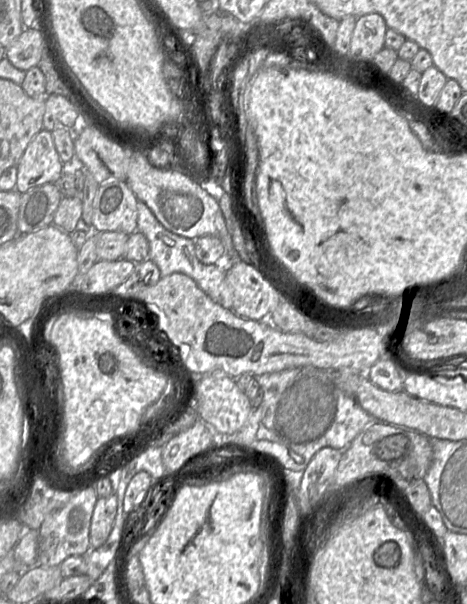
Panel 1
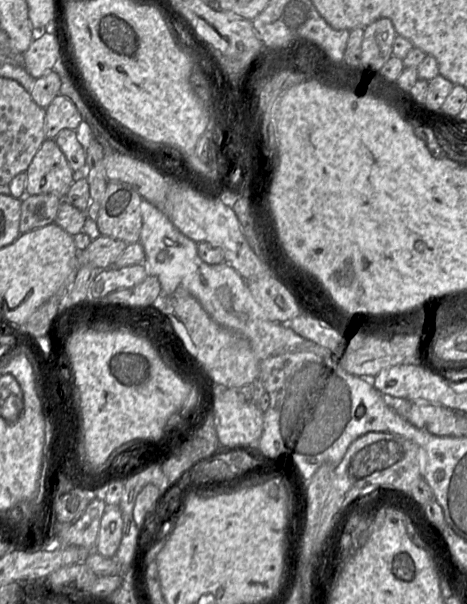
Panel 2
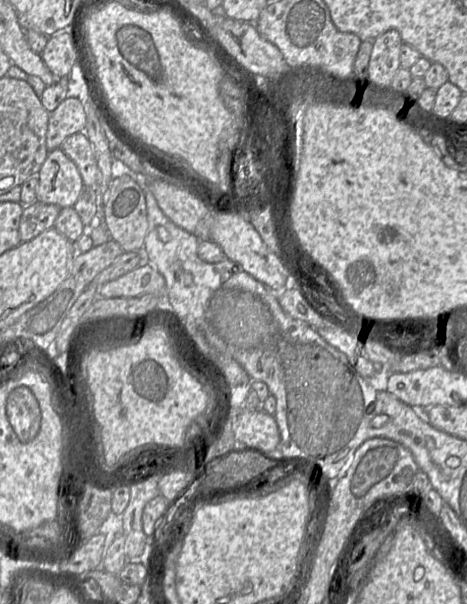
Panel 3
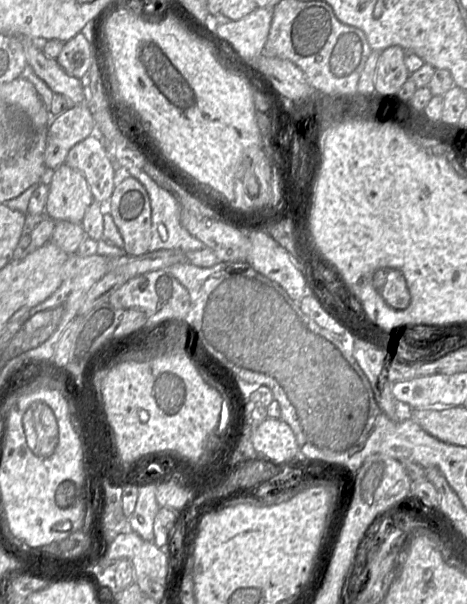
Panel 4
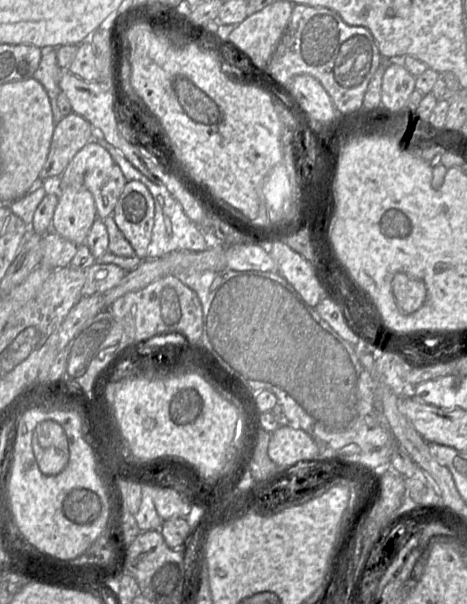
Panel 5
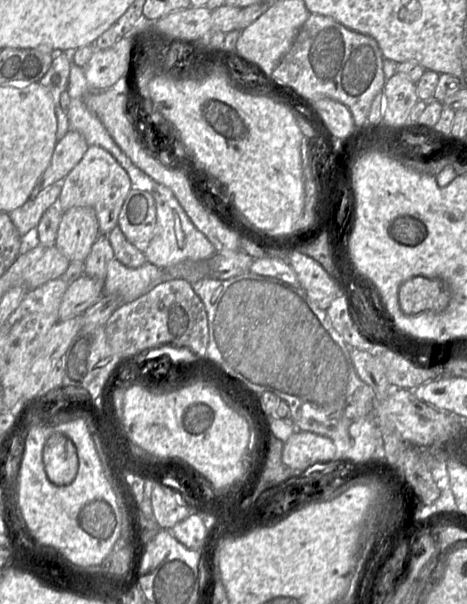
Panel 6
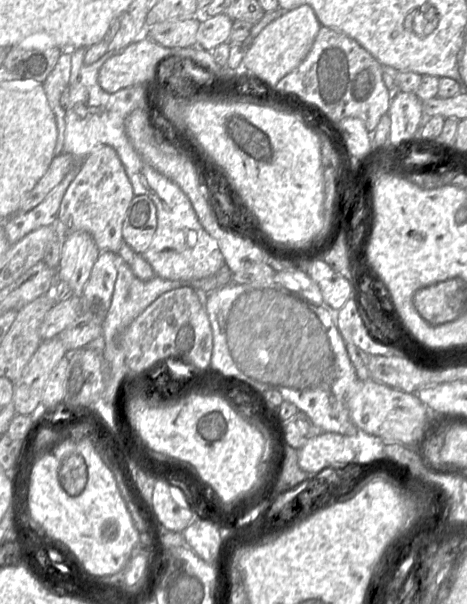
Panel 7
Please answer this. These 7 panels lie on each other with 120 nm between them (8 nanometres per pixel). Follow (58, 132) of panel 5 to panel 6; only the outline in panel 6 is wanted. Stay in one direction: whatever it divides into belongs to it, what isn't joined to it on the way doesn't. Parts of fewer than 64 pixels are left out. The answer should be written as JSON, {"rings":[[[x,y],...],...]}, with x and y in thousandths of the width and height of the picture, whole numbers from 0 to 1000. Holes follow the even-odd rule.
{"rings":[[[148,215],[141,224],[120,237],[105,275],[77,301],[66,328],[120,301],[133,301],[148,285],[171,268],[188,238],[165,217]]]}

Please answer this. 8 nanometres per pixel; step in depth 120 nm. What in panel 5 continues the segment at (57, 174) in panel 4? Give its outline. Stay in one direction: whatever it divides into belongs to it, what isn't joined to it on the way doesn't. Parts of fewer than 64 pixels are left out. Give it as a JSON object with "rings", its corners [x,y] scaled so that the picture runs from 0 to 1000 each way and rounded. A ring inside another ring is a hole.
{"rings":[[[128,311],[109,381],[161,402],[180,402],[199,368],[208,363],[199,323],[182,311]]]}

